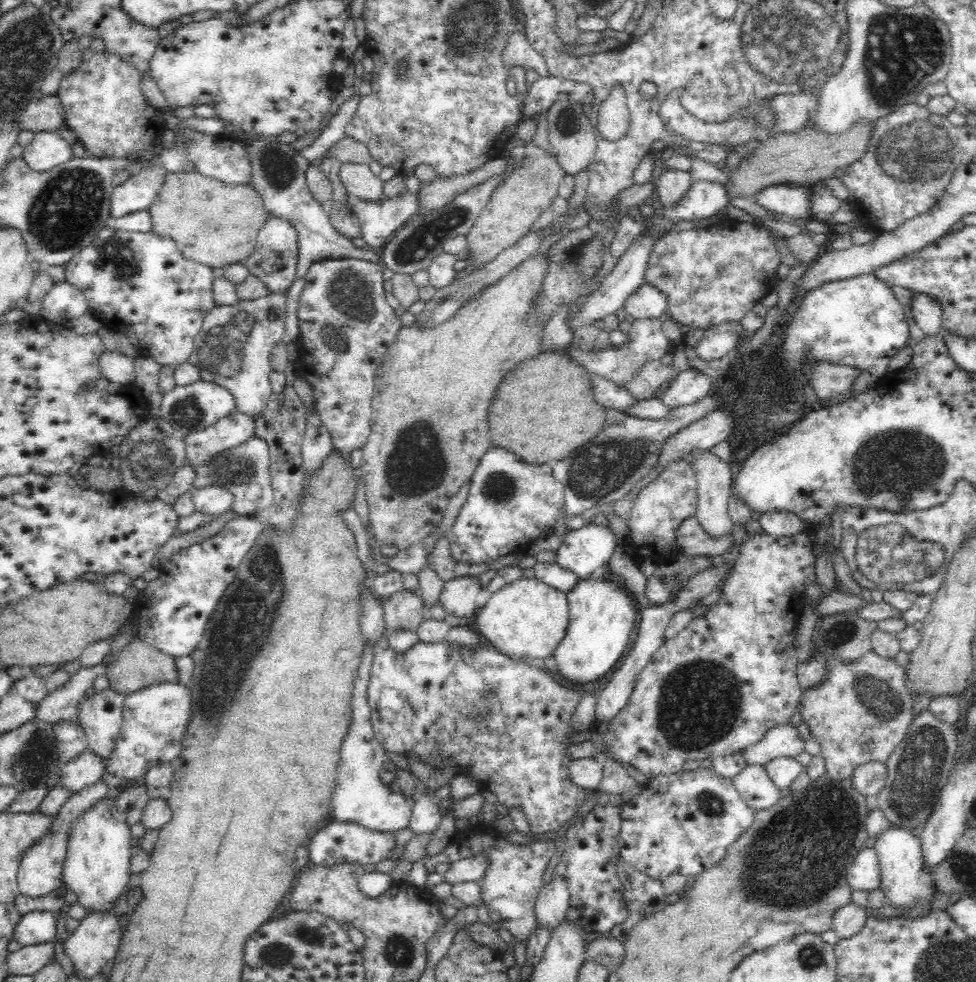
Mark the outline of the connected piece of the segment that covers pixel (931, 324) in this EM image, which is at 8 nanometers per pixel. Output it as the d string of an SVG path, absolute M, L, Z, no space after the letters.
M914 291L909 308L914 322L926 335L934 335L941 330L941 306L934 297Z

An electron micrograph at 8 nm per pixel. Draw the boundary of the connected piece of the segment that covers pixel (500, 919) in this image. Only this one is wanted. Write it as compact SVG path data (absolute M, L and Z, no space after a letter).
M472 822L468 828L457 830L453 840L443 851L434 856L427 856L424 860L424 868L431 872L442 862L453 863L460 859L467 859L476 853L488 853L490 864L479 882L482 887L482 902L488 907L489 916L498 926L508 930L517 942L527 944L537 924L535 900L543 885L544 872L555 852L555 846L551 839L512 844L504 840L502 835L490 825L483 827Z

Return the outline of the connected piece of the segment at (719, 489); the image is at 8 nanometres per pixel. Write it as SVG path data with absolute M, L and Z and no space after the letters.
M694 450L695 462L692 465L696 471L697 480L697 511L696 518L702 525L704 532L714 540L732 534L733 522L728 512L731 496L732 475L730 465L709 450Z

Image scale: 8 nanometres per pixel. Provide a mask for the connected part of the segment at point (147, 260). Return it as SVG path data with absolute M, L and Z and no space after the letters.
M101 228L92 244L79 250L68 262L63 264L65 281L82 292L86 299L88 308L91 309L101 320L104 327L112 330L122 331L127 338L147 357L153 358L161 366L172 366L176 368L183 362L192 360L194 349L198 349L198 342L202 342L202 325L206 314L214 308L215 300L212 292L213 268L206 264L198 264L190 259L184 258L178 250L174 239L156 234L155 232L130 232L114 228Z

